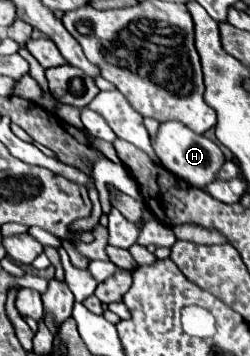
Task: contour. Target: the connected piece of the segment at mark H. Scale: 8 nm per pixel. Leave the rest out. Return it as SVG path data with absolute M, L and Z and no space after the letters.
M179 121L161 123L161 127L157 131L157 137L155 137L155 143L153 143L153 149L155 149L157 157L161 159L161 163L171 173L175 173L177 177L181 177L183 181L187 181L195 187L205 187L211 181L215 181L215 175L219 173L221 165L225 163L225 157L223 157L221 149L211 139L187 129Z

